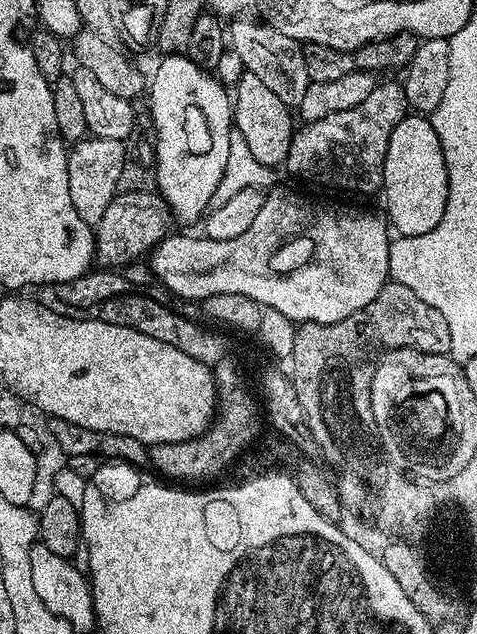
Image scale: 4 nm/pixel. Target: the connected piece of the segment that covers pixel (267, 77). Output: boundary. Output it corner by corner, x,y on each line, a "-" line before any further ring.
237,19
232,22
233,25
228,26
227,41
234,49
236,54
243,59
243,67
245,71
255,75
255,78
260,78
268,89
272,90
273,94
279,95
283,103
290,107
300,106
303,95
309,86
309,76
307,75
307,63
305,62
305,50
302,42
291,39
287,35
283,35
283,31
275,31
275,27
266,25
264,20
256,19
257,21
245,21
249,19

